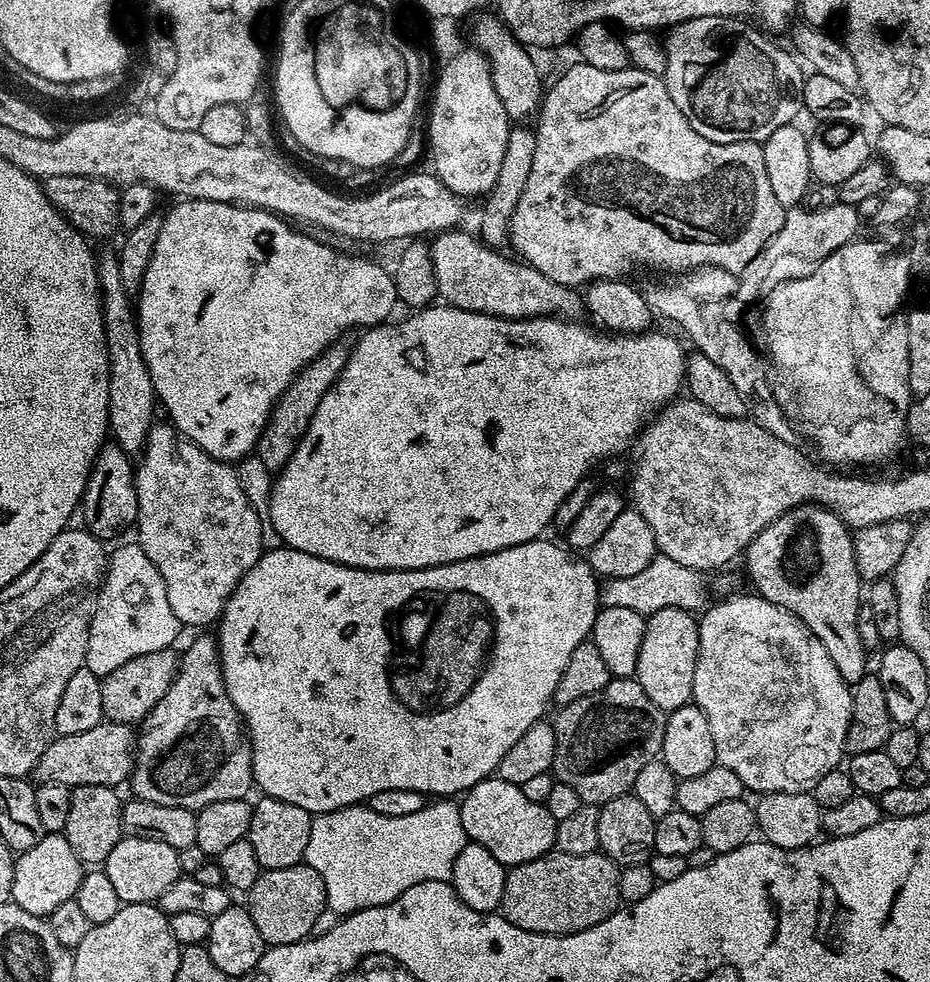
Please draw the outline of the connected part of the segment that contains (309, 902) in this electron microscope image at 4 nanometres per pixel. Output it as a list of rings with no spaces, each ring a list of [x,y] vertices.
[[[303,862],[295,864],[294,866],[282,866],[282,870],[261,871],[258,882],[254,882],[254,886],[249,892],[247,892],[246,900],[248,900],[246,901],[246,907],[248,909],[248,913],[250,914],[250,918],[254,918],[254,926],[258,926],[258,934],[262,934],[264,943],[268,946],[275,946],[277,944],[297,944],[300,940],[309,939],[314,932],[312,927],[319,922],[320,915],[325,915],[326,909],[328,907],[328,903],[326,902],[326,886],[322,882],[322,874],[318,874],[318,870],[314,870],[309,866],[309,864],[305,864]]]

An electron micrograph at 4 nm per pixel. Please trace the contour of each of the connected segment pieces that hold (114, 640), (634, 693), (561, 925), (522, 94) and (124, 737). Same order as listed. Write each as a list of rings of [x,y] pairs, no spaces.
[[[131,543],[109,555],[100,595],[92,612],[84,667],[101,678],[118,670],[122,662],[130,662],[130,658],[172,648],[176,635],[182,632],[182,625],[174,618],[174,610],[170,610],[170,601],[166,599],[162,574],[158,574],[154,562],[146,558],[139,543]]]
[[[613,678],[598,694],[586,694],[586,698],[563,705],[557,712],[560,713],[554,719],[556,753],[552,772],[559,783],[574,786],[574,794],[578,794],[581,805],[599,806],[610,802],[610,798],[629,795],[642,766],[662,753],[666,713],[646,698],[646,690],[642,690],[635,678]]]
[[[553,850],[507,869],[498,912],[527,932],[565,936],[598,926],[621,904],[620,868],[611,858],[599,851],[568,854]]]
[[[499,15],[486,16],[482,22],[473,19],[474,46],[488,58],[488,66],[492,70],[494,88],[502,98],[502,106],[506,110],[509,121],[524,122],[528,115],[535,113],[542,104],[542,87],[540,88],[540,72],[532,61],[533,53],[521,44],[516,36],[504,25]]]
[[[102,722],[94,730],[82,730],[82,734],[57,735],[42,750],[34,776],[40,782],[58,782],[67,788],[107,784],[120,786],[132,774],[134,763],[134,732],[129,725]]]

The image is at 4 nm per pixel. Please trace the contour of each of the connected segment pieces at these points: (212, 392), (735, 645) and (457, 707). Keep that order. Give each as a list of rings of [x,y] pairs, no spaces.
[[[187,198],[176,202],[169,212],[163,213],[164,221],[162,222],[162,230],[158,234],[158,242],[154,242],[154,254],[150,258],[150,266],[146,266],[146,274],[140,283],[140,290],[134,300],[134,321],[140,327],[140,336],[138,342],[142,346],[142,358],[146,362],[146,370],[150,370],[150,382],[154,382],[154,390],[156,391],[157,401],[168,411],[167,419],[174,425],[177,433],[182,434],[183,439],[188,444],[196,444],[202,450],[206,450],[206,454],[210,454],[215,460],[223,460],[225,462],[239,462],[246,456],[253,455],[256,443],[259,442],[260,436],[268,426],[268,419],[272,417],[272,410],[276,407],[280,397],[284,395],[284,391],[291,386],[294,378],[301,372],[308,363],[314,358],[318,358],[330,345],[337,343],[341,339],[340,332],[344,332],[347,328],[360,328],[359,330],[367,330],[377,324],[383,324],[389,319],[388,316],[392,312],[392,307],[397,307],[396,299],[396,282],[391,271],[388,272],[380,264],[375,264],[372,260],[367,260],[364,256],[347,256],[344,252],[339,252],[336,248],[331,248],[328,244],[323,244],[320,240],[315,240],[312,236],[307,236],[304,232],[295,232],[293,225],[289,223],[285,217],[277,216],[275,212],[268,212],[265,208],[250,208],[247,206],[237,206],[235,204],[227,204],[226,202],[214,202],[213,200],[189,200]]]
[[[758,594],[752,596],[732,596],[729,600],[724,600],[721,604],[716,604],[703,617],[699,617],[700,641],[698,642],[698,662],[694,666],[694,694],[692,699],[697,708],[702,710],[702,714],[706,714],[706,722],[710,726],[710,738],[714,742],[714,750],[719,764],[726,766],[726,770],[734,770],[734,774],[738,774],[738,778],[742,778],[745,789],[749,793],[763,794],[765,792],[811,792],[814,786],[818,786],[818,778],[822,778],[822,774],[830,774],[830,770],[841,767],[842,761],[846,756],[844,743],[846,742],[846,730],[850,726],[850,718],[852,717],[852,688],[842,678],[842,674],[838,674],[838,666],[834,666],[830,654],[826,654],[826,646],[822,646],[822,642],[818,642],[818,638],[809,630],[794,614],[790,614],[782,606],[778,606],[769,600],[763,600]]]
[[[548,538],[531,540],[518,546],[510,546],[506,550],[491,552],[485,556],[475,556],[469,560],[459,560],[453,564],[439,564],[433,568],[411,568],[405,572],[373,572],[367,568],[351,568],[345,564],[335,564],[322,558],[314,558],[314,554],[302,554],[297,548],[281,546],[265,551],[258,558],[258,562],[238,582],[238,586],[230,594],[226,602],[224,612],[218,621],[218,627],[214,635],[220,654],[220,669],[226,686],[226,694],[230,694],[230,702],[238,710],[240,719],[247,731],[248,742],[252,746],[252,782],[259,791],[266,796],[273,796],[282,802],[294,802],[294,806],[302,806],[302,810],[319,814],[333,812],[339,808],[348,808],[351,804],[364,804],[374,794],[381,790],[414,790],[420,792],[425,798],[456,798],[468,791],[478,782],[489,779],[499,769],[502,758],[510,751],[510,746],[530,730],[530,726],[541,723],[543,714],[552,704],[552,695],[558,686],[558,678],[566,670],[566,662],[570,662],[570,654],[574,654],[576,647],[586,639],[589,639],[594,626],[596,613],[600,611],[600,587],[598,577],[589,566],[587,559],[578,557],[567,547],[559,548],[551,544]]]

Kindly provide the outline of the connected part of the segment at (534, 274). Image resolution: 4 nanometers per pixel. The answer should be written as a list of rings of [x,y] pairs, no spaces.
[[[445,230],[431,241],[434,278],[439,299],[445,305],[461,308],[467,312],[481,312],[487,316],[501,316],[507,320],[529,320],[535,316],[554,316],[557,318],[576,318],[585,311],[584,301],[579,291],[562,286],[546,274],[534,270],[523,260],[511,255],[503,256],[503,251],[489,246],[483,240],[461,230]]]

